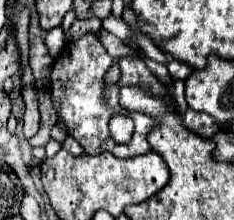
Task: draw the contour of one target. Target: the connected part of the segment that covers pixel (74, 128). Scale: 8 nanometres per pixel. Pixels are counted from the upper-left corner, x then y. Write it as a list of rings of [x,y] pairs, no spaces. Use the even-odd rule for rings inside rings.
[[[89,32],[89,34],[81,36],[75,44],[67,44],[51,68],[53,104],[59,112],[59,118],[67,126],[67,134],[73,136],[81,144],[85,154],[111,152],[119,158],[131,158],[135,154],[145,154],[147,150],[151,150],[151,146],[147,142],[147,134],[151,132],[151,126],[155,126],[155,122],[151,122],[145,114],[127,112],[119,106],[117,86],[105,82],[105,74],[109,72],[111,66],[113,66],[113,58],[105,52],[97,34]],[[113,114],[127,114],[135,122],[133,136],[127,144],[115,144],[109,136],[107,122]]]

